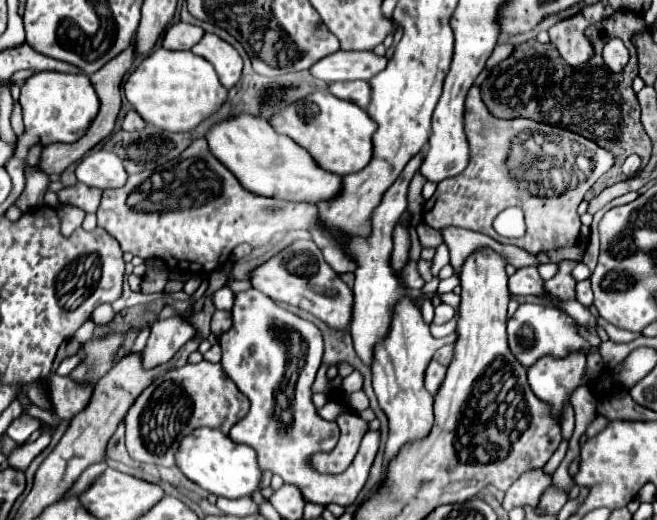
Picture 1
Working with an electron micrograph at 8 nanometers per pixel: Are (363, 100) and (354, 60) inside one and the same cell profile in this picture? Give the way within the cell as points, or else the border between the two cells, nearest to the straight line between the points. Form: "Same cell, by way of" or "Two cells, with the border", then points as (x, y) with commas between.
Two cells, with the border (326, 86), (329, 83), (356, 80), (369, 82)

